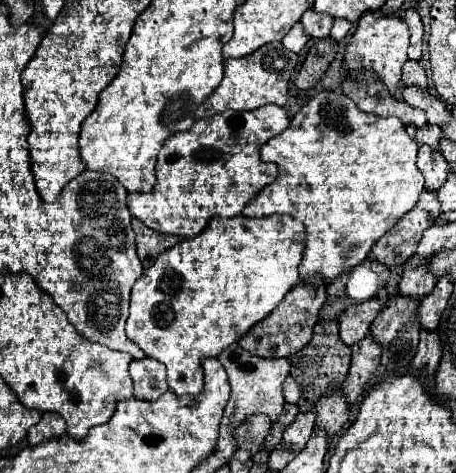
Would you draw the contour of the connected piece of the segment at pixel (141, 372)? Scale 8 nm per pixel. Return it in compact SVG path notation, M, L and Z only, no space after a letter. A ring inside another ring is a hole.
M134 359L130 363L130 375L134 379L134 395L138 399L154 401L168 391L166 367L156 359Z

